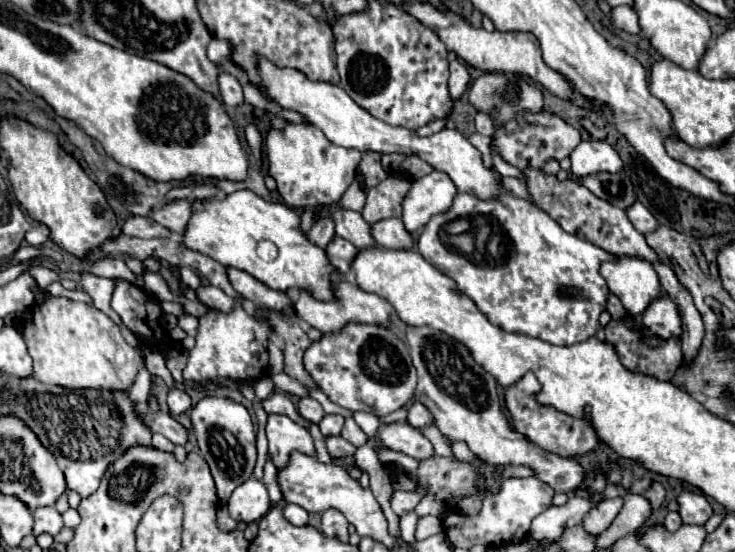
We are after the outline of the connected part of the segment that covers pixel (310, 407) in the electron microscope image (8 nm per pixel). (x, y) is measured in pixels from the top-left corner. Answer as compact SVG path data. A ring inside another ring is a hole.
M305 396L305 398L299 398L299 404L297 404L297 410L299 414L305 418L305 420L311 420L311 422L319 422L323 418L323 408L317 400L313 400L311 396Z

